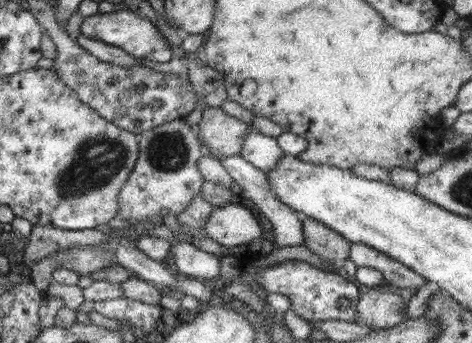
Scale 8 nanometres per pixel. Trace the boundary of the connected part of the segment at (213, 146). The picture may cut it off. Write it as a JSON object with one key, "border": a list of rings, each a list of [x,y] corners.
{"border":[[[221,107],[218,108],[204,108],[202,112],[202,119],[198,123],[200,133],[197,138],[204,155],[222,161],[222,157],[232,157],[239,155],[244,148],[244,139],[246,135],[251,133],[252,126],[241,119],[232,117],[230,114],[224,113]]]}

